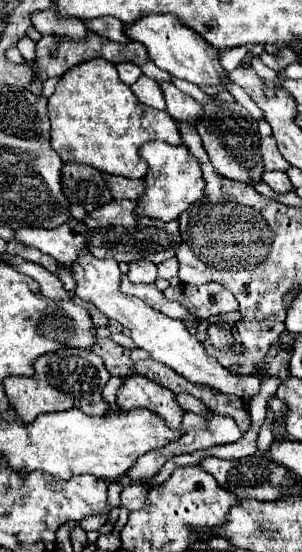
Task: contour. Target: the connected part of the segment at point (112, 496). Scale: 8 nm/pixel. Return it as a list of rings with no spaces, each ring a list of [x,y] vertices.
[[[118,481],[108,485],[108,505],[106,505],[106,509],[109,509],[109,512],[120,505],[120,489],[122,489],[122,485]]]

